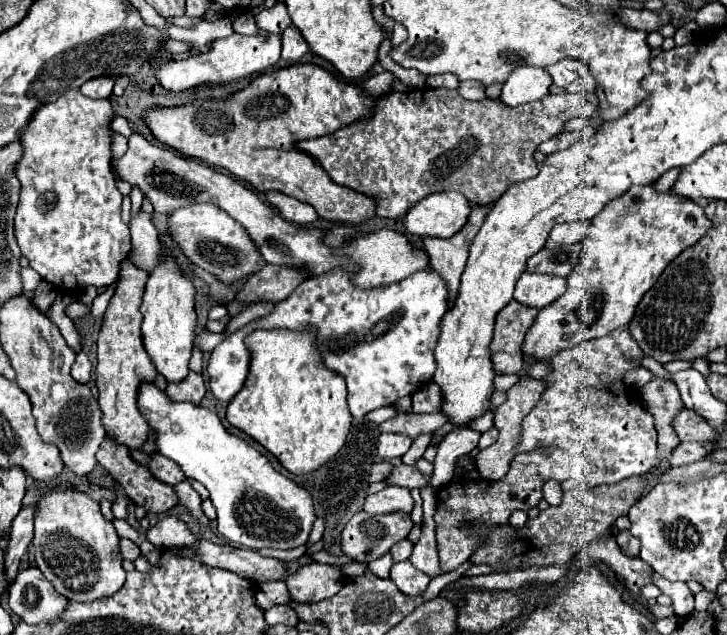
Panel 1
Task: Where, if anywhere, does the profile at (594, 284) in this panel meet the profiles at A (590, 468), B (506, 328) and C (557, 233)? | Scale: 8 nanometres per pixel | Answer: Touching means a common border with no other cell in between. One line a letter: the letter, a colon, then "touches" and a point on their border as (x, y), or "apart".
A: touches (584, 341)
B: touches (527, 331)
C: touches (587, 231)

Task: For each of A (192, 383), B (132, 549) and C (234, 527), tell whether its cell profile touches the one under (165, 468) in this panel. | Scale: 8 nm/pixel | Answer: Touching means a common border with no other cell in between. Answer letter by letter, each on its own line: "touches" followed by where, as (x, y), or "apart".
A: apart
B: apart
C: touches (173, 461)

